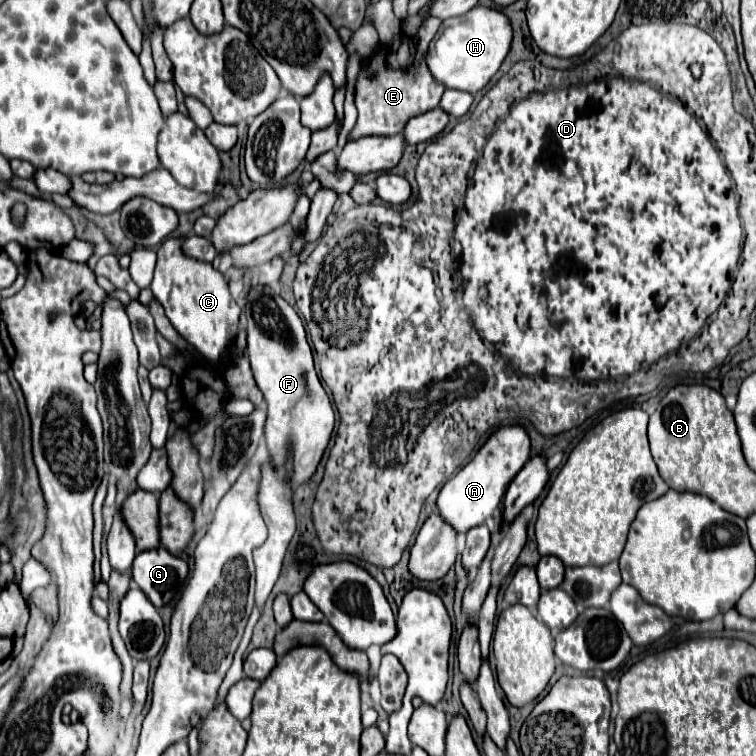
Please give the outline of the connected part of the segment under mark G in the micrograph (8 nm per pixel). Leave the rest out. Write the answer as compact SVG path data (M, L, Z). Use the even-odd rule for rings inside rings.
M165 548L139 552L133 564L133 580L157 608L167 606L171 594L179 594L185 586L187 572L187 562Z

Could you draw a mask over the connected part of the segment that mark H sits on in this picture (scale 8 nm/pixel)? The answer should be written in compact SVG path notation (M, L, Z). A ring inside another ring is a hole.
M475 6L471 12L463 16L455 16L451 20L443 20L437 36L431 40L427 50L427 68L435 82L443 84L445 88L463 90L469 94L479 92L499 70L503 58L511 46L511 24L505 14Z

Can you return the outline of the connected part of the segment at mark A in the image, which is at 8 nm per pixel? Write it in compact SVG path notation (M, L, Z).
M521 426L499 428L493 438L475 454L475 458L461 468L439 492L437 510L443 522L447 522L457 534L467 534L471 528L489 522L499 510L503 492L513 476L529 460L529 438Z

